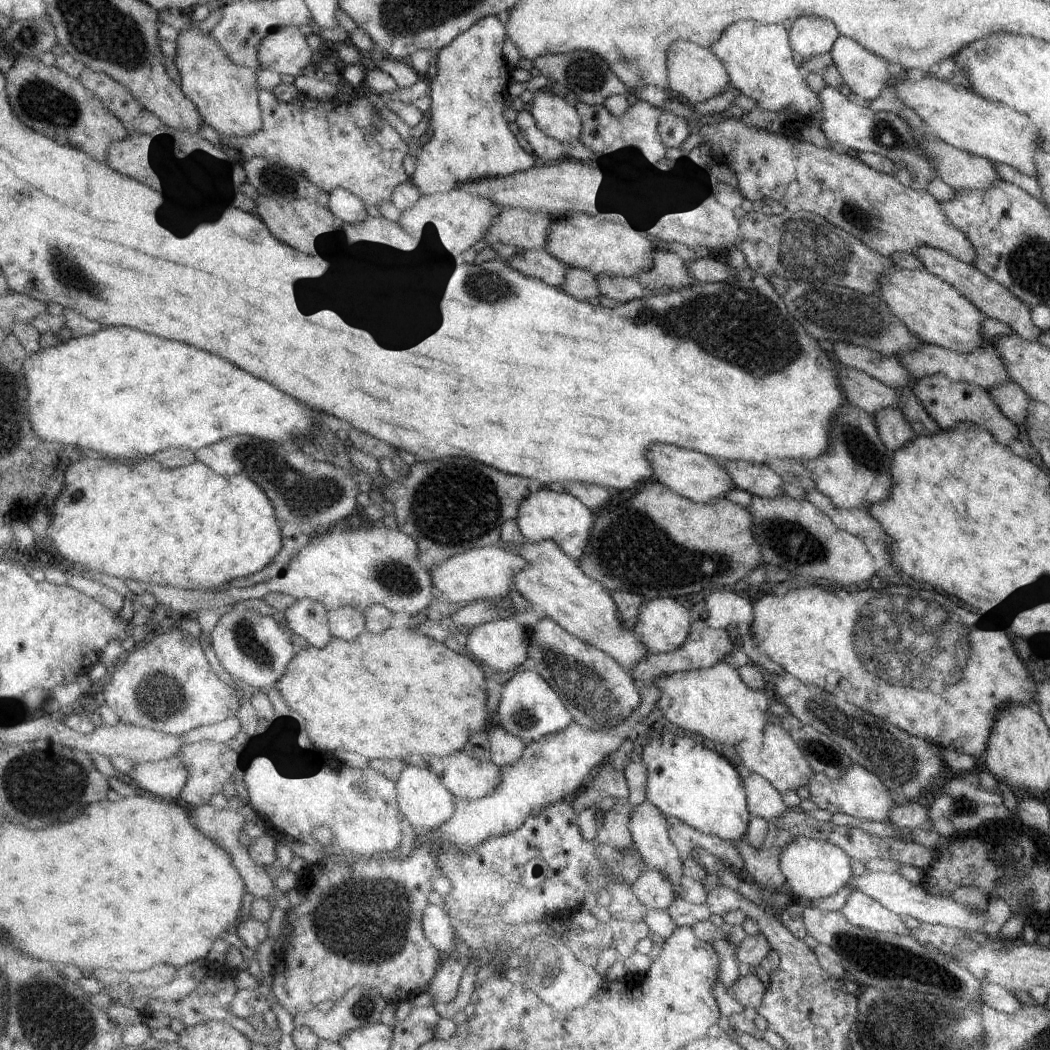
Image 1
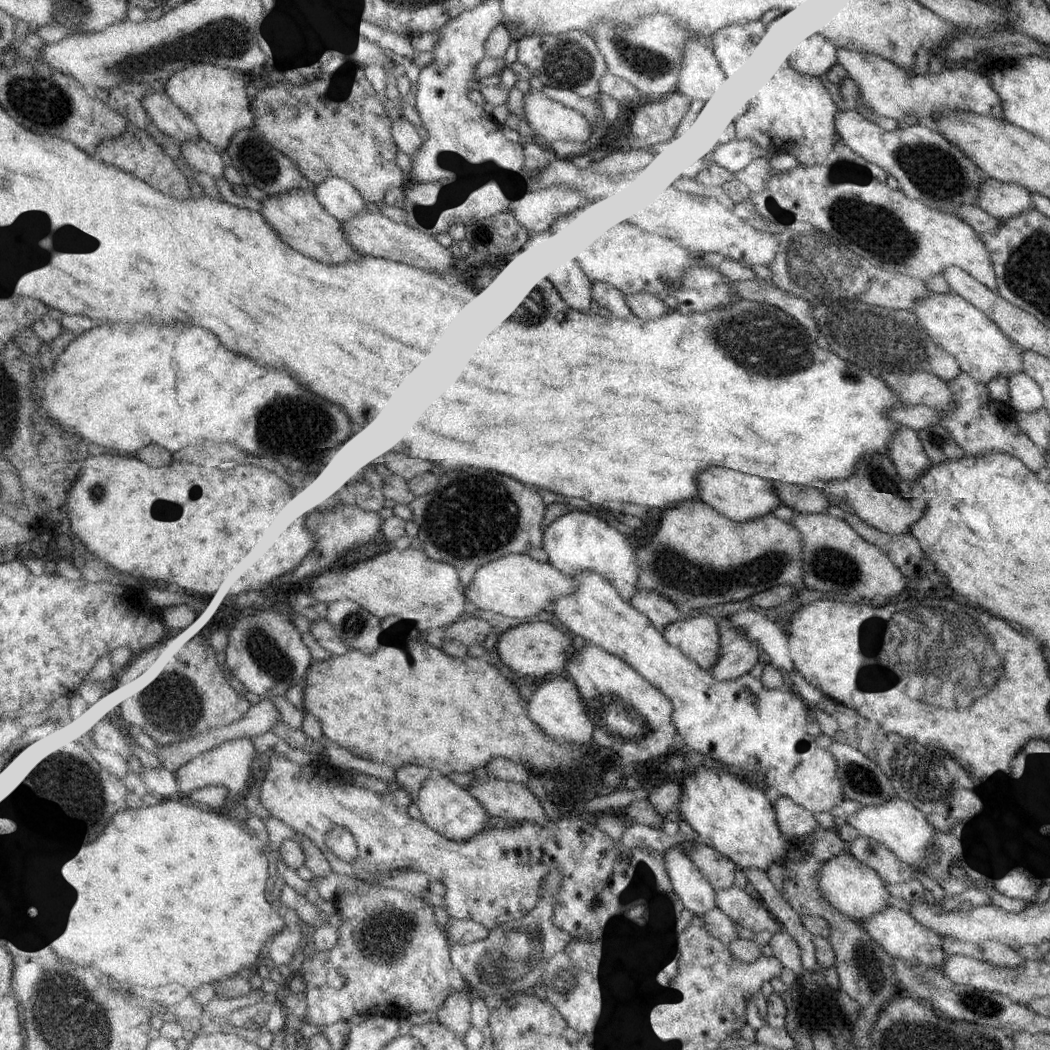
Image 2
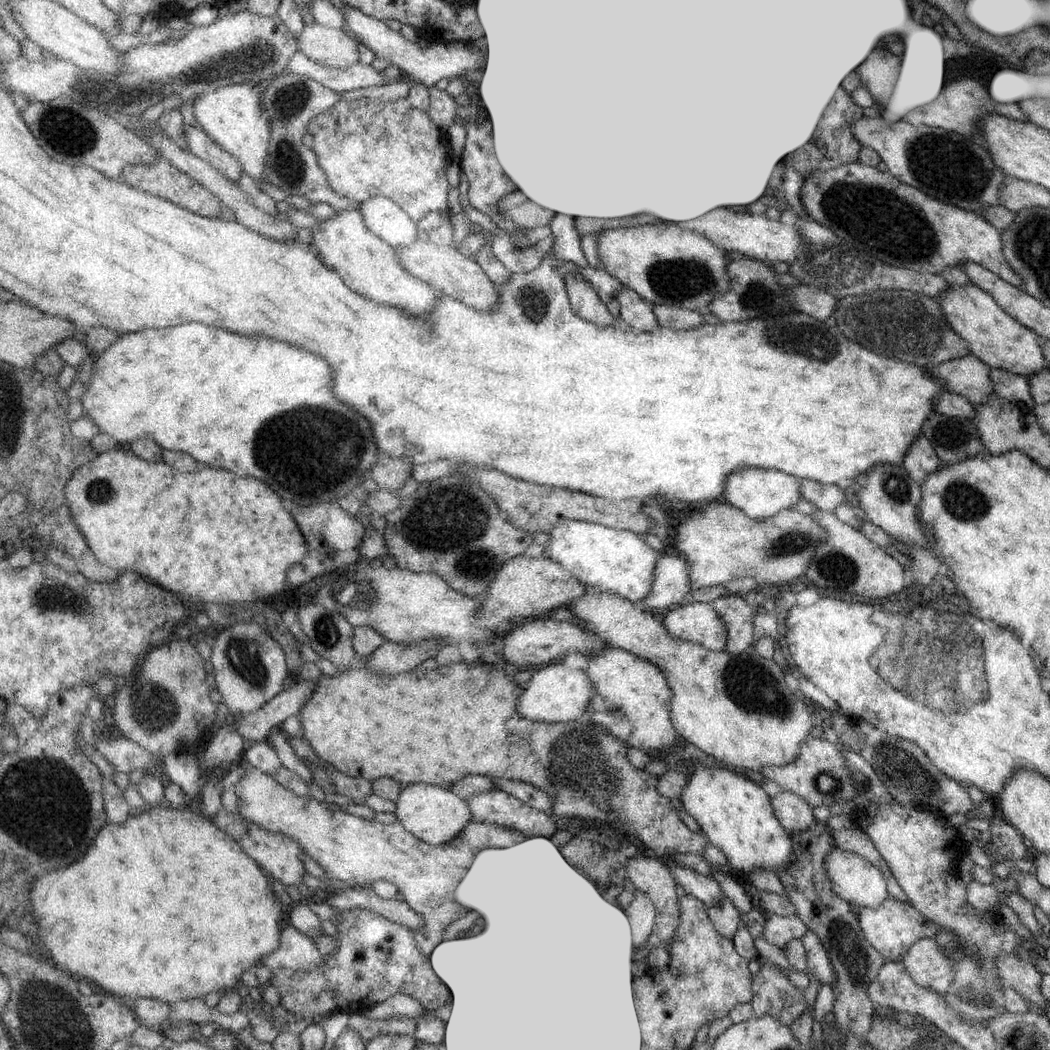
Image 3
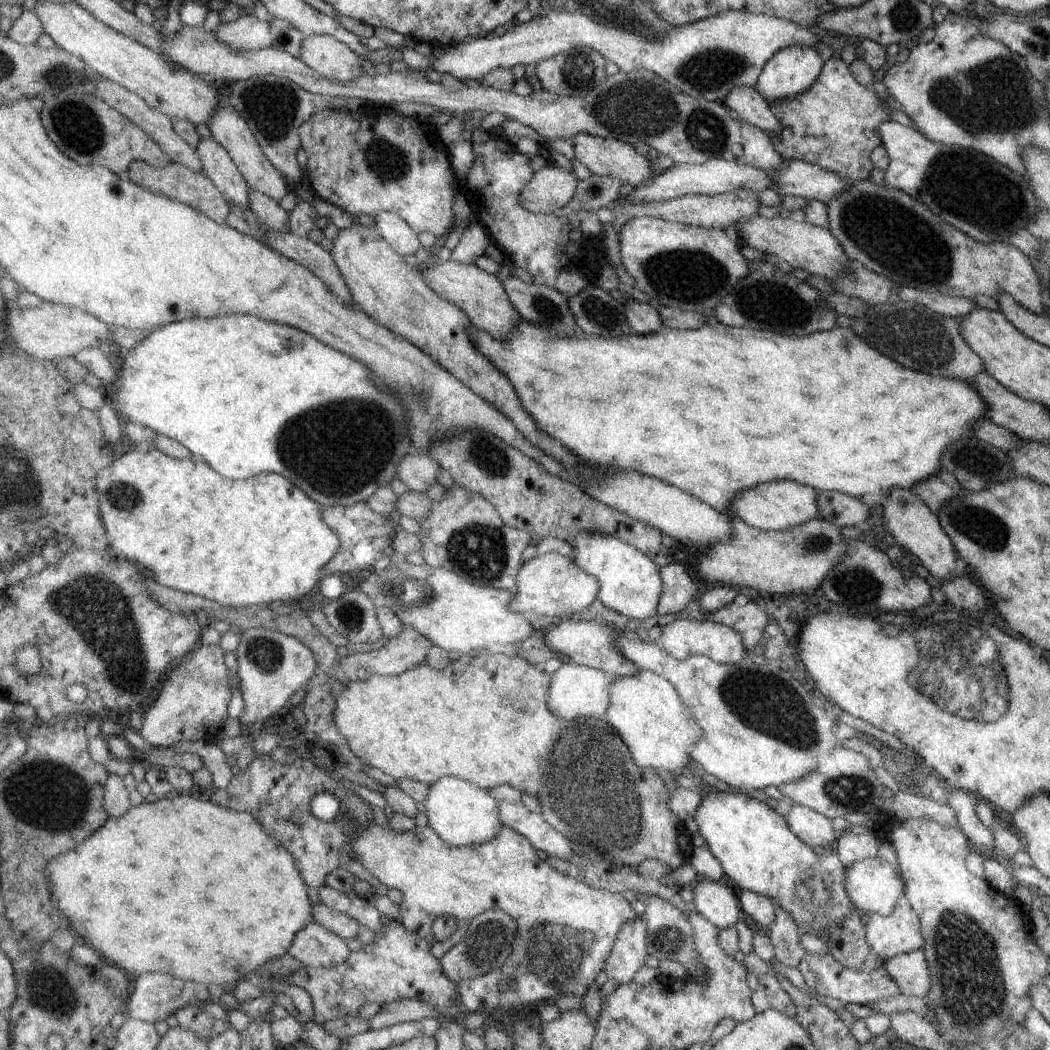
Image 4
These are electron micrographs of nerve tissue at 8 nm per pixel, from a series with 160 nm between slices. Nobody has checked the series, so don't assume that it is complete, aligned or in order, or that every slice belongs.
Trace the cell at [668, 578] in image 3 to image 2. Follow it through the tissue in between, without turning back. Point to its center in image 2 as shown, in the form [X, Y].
[663, 611]

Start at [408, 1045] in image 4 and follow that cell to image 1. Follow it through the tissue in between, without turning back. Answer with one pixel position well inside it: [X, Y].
[370, 1042]

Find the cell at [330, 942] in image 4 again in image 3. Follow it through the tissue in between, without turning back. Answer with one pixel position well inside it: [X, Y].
[297, 951]

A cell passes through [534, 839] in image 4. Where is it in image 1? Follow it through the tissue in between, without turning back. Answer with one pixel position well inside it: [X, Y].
[468, 778]

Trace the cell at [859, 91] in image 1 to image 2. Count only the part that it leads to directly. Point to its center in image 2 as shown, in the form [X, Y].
[890, 94]

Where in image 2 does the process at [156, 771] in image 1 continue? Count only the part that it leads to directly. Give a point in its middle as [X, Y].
[231, 766]

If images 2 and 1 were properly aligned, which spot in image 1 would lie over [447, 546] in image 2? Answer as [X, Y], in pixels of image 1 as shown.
[433, 539]

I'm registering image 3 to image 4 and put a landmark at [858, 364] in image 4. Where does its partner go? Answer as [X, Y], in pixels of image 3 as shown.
[862, 357]

